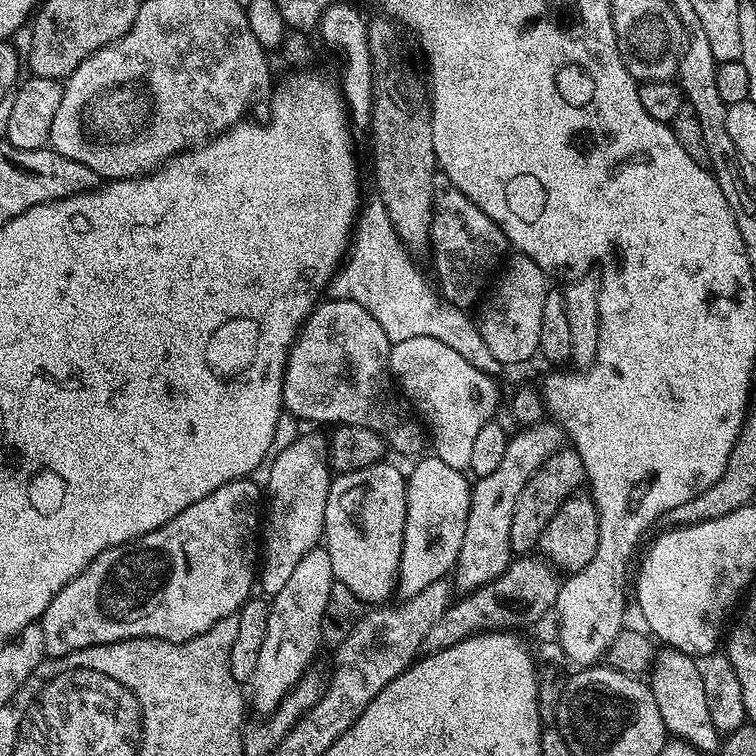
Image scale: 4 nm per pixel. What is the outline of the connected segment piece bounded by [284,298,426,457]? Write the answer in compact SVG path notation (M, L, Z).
M328 298L317 303L288 354L284 371L285 409L300 420L369 428L384 439L391 451L393 448L404 456L415 457L415 452L426 444L426 432L421 421L404 404L405 409L400 405L402 400L388 367L391 348L386 330L358 302Z

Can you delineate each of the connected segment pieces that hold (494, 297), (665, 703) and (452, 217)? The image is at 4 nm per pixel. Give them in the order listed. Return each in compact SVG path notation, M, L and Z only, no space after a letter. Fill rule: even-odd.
M516 254L513 257L512 261L509 259L503 265L500 281L493 286L492 293L483 297L484 305L483 300L479 305L478 323L482 339L501 366L520 364L537 355L542 334L542 306L546 306L550 291L549 277L543 268L538 267L529 256Z
M661 647L655 653L650 667L650 687L654 702L658 702L658 714L662 714L665 729L675 737L691 744L697 753L715 753L722 743L722 736L710 720L709 707L706 706L705 687L702 684L700 664L677 648Z
M451 186L441 187L437 191L436 201L432 204L430 253L436 259L436 272L440 275L438 291L444 299L458 308L471 309L471 304L475 305L481 295L480 283L501 267L505 259L504 251L509 251L509 248L503 230L486 218L486 214L482 214L482 210L466 198L466 194Z

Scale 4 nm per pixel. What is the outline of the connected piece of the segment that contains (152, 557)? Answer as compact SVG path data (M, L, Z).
M245 478L226 482L226 486L218 486L218 490L206 494L206 498L198 498L198 502L194 502L194 506L186 506L186 510L182 510L182 514L170 518L170 522L166 522L158 530L154 530L138 540L120 544L116 548L108 548L102 554L98 554L98 558L90 562L86 571L78 574L78 578L74 578L55 596L50 602L50 606L44 611L44 615L40 617L38 623L42 630L45 653L49 657L55 658L89 648L95 644L113 644L115 640L133 640L136 636L153 636L159 640L169 640L180 644L184 640L189 640L210 630L210 626L214 626L214 622L239 612L245 600L249 599L251 592L248 591L254 588L254 577L258 572L258 529L262 524L262 488L261 485L259 488L254 481L255 479Z

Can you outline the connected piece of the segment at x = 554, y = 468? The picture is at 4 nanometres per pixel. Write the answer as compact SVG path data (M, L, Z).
M571 446L565 448L557 447L542 462L542 466L522 486L518 494L518 502L514 506L514 518L510 522L510 542L512 551L516 554L528 554L537 547L540 535L544 527L558 514L558 510L567 500L573 499L577 495L576 487L585 483L586 477L582 458L576 453L576 449Z

